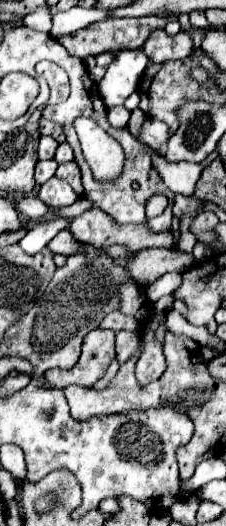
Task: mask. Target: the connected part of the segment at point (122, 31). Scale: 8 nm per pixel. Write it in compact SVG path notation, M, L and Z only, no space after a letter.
M142 16L142 18L122 18L122 20L104 20L104 22L96 22L90 24L88 28L82 28L70 36L60 38L60 44L64 44L64 48L68 50L68 54L78 56L78 58L86 58L86 56L98 56L102 52L118 52L118 50L136 50L142 48L144 42L148 40L148 34L152 34L154 30L164 30L166 22L170 20L178 20L178 16Z

